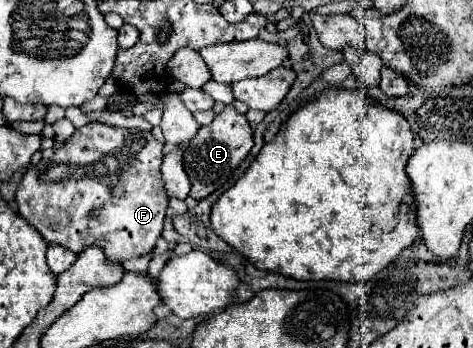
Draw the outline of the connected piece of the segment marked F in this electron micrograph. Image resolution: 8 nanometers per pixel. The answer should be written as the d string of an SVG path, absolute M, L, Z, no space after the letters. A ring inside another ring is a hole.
M88 123L76 129L74 135L60 149L54 151L54 161L42 159L44 165L32 165L24 173L16 193L18 211L34 229L38 229L38 233L46 241L60 243L74 253L84 251L84 247L88 245L100 245L104 247L108 259L122 263L130 257L150 253L160 239L164 213L168 207L168 197L164 195L160 179L163 147L164 144L146 131L120 129L104 123Z

